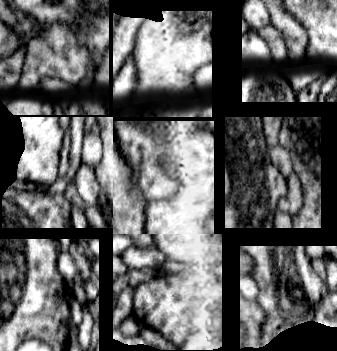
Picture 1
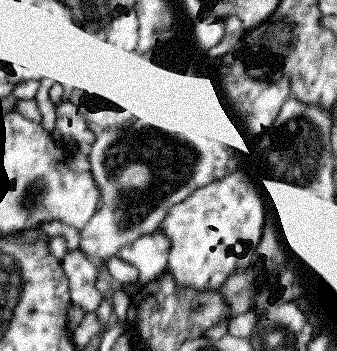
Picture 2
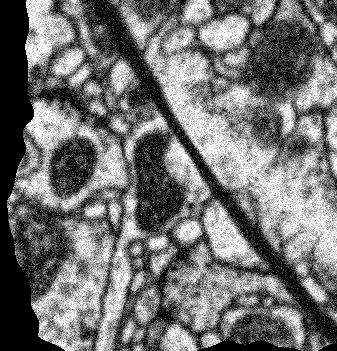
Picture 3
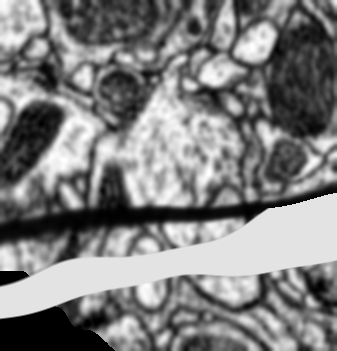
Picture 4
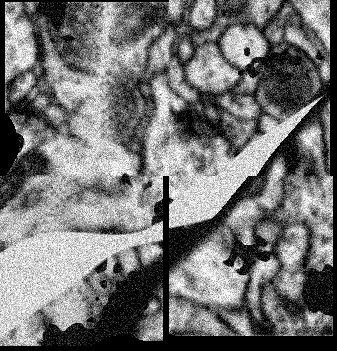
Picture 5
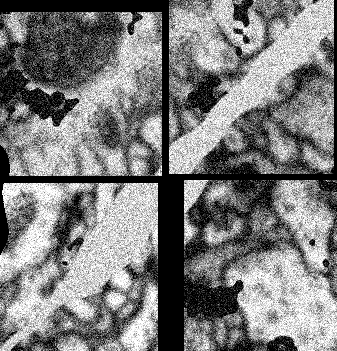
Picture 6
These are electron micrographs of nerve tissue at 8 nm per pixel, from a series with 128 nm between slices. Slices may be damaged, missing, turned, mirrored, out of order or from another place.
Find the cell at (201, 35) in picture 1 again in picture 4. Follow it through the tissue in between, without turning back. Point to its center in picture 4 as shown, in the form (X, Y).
(205, 53)

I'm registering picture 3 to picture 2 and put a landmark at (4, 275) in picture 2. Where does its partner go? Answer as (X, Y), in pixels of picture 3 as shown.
(54, 238)

